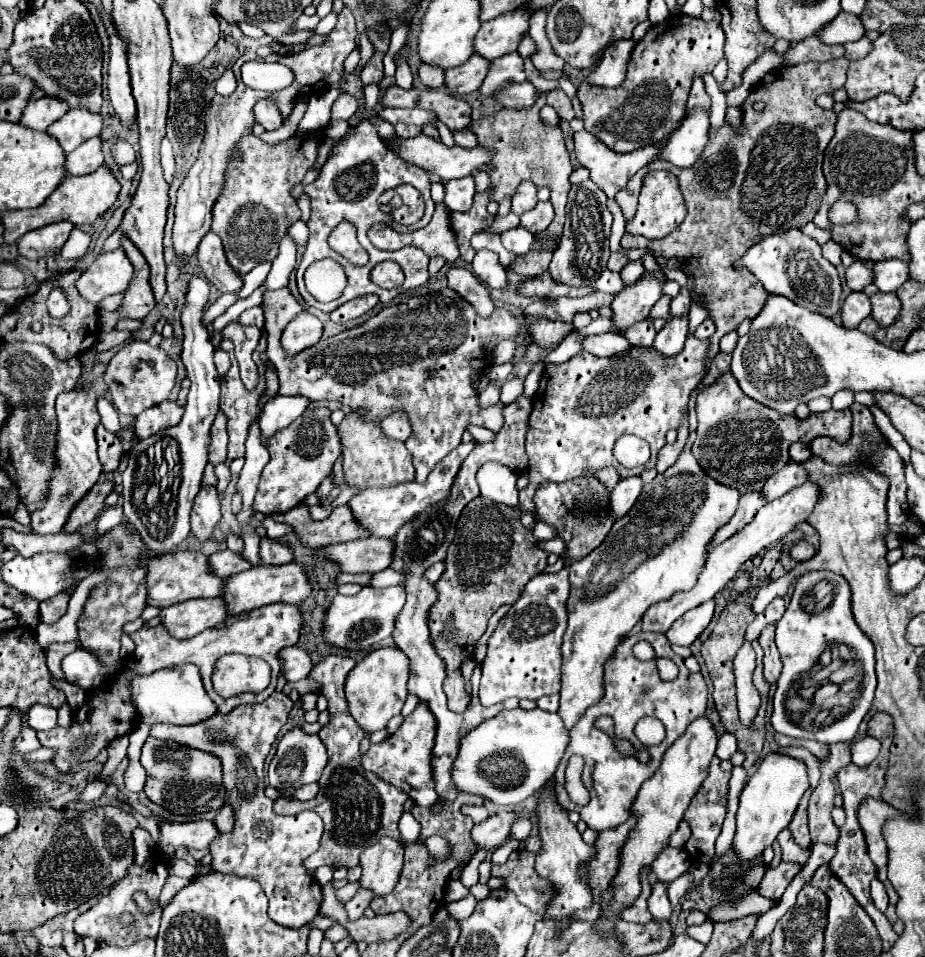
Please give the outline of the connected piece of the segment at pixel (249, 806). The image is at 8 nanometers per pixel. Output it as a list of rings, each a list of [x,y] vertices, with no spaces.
[[[284,693],[270,695],[260,705],[236,707],[228,715],[212,715],[212,719],[194,725],[168,725],[156,723],[150,735],[156,739],[170,739],[180,745],[206,751],[222,761],[224,773],[224,801],[234,809],[236,827],[226,835],[226,849],[214,839],[210,844],[211,867],[224,874],[248,877],[260,883],[264,889],[270,909],[268,915],[274,923],[284,927],[302,927],[310,923],[320,909],[320,885],[302,867],[302,861],[320,847],[322,819],[314,811],[304,811],[290,817],[280,817],[272,811],[272,799],[264,793],[264,759],[276,741],[278,731],[288,721],[292,701]]]

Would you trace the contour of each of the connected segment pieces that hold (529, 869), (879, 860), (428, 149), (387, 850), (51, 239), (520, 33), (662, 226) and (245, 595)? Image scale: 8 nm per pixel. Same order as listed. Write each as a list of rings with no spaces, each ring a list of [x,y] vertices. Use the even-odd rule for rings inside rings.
[[[522,849],[512,851],[504,865],[492,865],[492,875],[504,877],[506,889],[514,891],[522,905],[540,915],[546,911],[546,903],[552,899],[552,885],[536,875],[530,853]]]
[[[866,799],[862,801],[858,809],[858,821],[864,829],[866,843],[868,843],[868,855],[874,861],[876,867],[888,865],[888,847],[884,843],[884,823],[886,819],[898,817],[898,811],[880,799]]]
[[[418,135],[412,139],[396,139],[394,143],[390,143],[390,147],[408,163],[416,163],[418,167],[422,167],[424,171],[430,171],[434,175],[438,175],[444,183],[452,181],[452,179],[460,179],[460,177],[468,177],[472,175],[472,171],[486,167],[494,155],[494,151],[490,151],[488,147],[474,147],[474,149],[466,149],[466,147],[446,147],[440,139],[428,137],[428,135]]]
[[[384,837],[372,847],[366,847],[360,855],[362,877],[360,885],[372,889],[376,895],[392,891],[400,879],[404,845],[398,839]]]
[[[60,221],[60,223],[52,223],[48,227],[30,231],[18,241],[18,255],[28,261],[40,261],[40,259],[52,257],[62,251],[72,229],[74,229],[72,223]]]
[[[520,7],[508,15],[500,15],[492,21],[482,23],[482,27],[474,39],[476,53],[480,53],[482,57],[486,57],[490,61],[494,61],[502,55],[514,53],[530,29],[528,21],[532,15],[534,15],[534,11]]]
[[[652,171],[646,175],[646,183],[642,185],[636,215],[632,217],[632,221],[626,221],[626,233],[642,237],[666,237],[680,225],[684,215],[686,215],[686,205],[684,199],[680,199],[676,177],[668,171]]]
[[[292,561],[292,563],[280,565],[280,567],[256,565],[248,571],[228,577],[224,589],[226,589],[224,601],[228,603],[228,611],[232,615],[238,615],[242,611],[252,611],[256,607],[264,607],[270,603],[302,603],[312,593],[312,583],[310,583],[304,567],[298,565],[296,561]]]

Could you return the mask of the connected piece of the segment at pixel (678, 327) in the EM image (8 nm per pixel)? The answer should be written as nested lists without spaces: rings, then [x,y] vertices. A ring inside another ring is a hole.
[[[688,315],[672,317],[672,321],[668,321],[658,331],[658,335],[654,339],[654,347],[666,357],[674,357],[682,351],[686,335],[688,335]]]

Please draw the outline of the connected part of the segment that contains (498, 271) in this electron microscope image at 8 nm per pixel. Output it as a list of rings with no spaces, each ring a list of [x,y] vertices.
[[[480,249],[472,261],[474,275],[478,275],[484,283],[488,283],[494,289],[502,289],[508,285],[506,269],[500,265],[496,253],[488,249]]]

